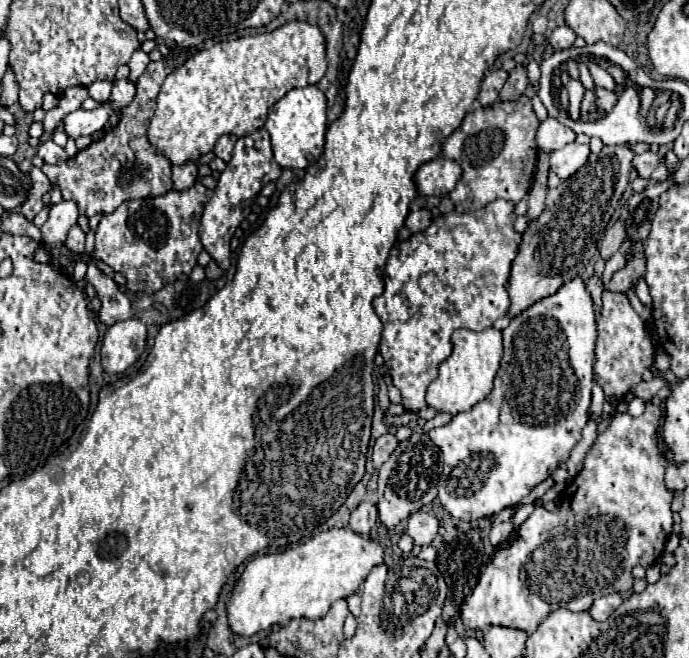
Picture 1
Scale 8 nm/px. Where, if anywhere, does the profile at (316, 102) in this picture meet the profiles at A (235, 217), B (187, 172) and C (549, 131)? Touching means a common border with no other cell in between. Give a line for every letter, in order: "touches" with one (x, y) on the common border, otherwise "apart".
A: touches (271, 148)
B: apart
C: apart

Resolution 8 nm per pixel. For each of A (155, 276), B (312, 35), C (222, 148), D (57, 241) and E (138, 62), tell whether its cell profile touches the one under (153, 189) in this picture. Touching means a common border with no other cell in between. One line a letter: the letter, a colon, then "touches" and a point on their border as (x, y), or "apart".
A: touches (136, 199)
B: touches (154, 109)
C: apart
D: touches (73, 203)
E: touches (144, 71)

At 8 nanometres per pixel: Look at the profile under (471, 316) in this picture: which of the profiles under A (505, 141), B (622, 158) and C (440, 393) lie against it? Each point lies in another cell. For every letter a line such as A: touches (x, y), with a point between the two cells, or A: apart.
A: touches (484, 206)
B: touches (509, 272)
C: touches (450, 354)

